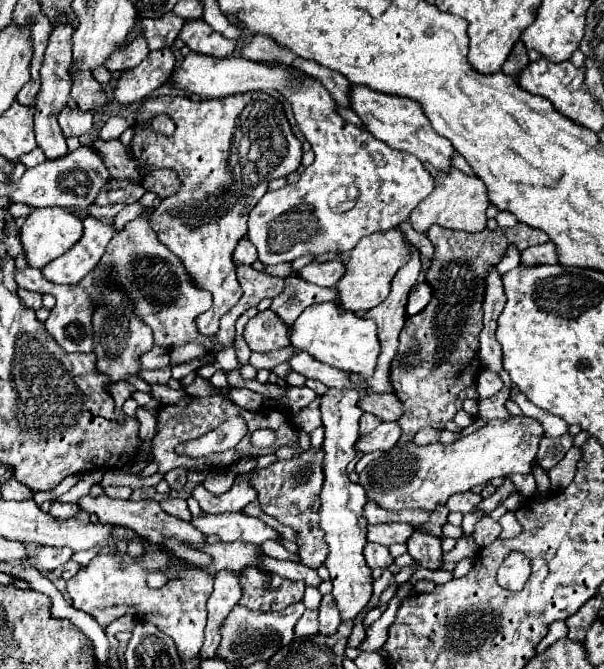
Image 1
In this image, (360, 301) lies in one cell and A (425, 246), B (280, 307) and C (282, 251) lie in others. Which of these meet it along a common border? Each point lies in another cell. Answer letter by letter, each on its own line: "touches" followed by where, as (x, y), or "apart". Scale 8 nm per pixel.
A: touches (404, 234)
B: touches (337, 292)
C: touches (367, 235)

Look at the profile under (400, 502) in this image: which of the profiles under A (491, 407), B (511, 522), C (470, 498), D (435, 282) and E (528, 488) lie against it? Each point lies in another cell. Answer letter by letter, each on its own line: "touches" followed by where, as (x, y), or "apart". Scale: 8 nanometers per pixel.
A: touches (498, 418)
B: apart
C: touches (456, 493)
D: touches (406, 444)
E: touches (518, 473)

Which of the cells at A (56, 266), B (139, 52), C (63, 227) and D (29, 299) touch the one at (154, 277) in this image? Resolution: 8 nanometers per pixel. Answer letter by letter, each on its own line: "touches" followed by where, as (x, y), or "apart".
A: touches (85, 275)
B: apart
C: touches (35, 267)
D: touches (31, 290)

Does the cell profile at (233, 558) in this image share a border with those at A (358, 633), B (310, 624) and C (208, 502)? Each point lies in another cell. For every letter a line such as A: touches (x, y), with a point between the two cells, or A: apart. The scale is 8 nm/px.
A: apart
B: apart
C: apart

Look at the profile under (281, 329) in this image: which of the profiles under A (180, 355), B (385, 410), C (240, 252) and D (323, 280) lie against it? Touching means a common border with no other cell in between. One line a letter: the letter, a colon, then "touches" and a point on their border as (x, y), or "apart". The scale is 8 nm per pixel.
A: apart
B: apart
C: apart
D: apart

